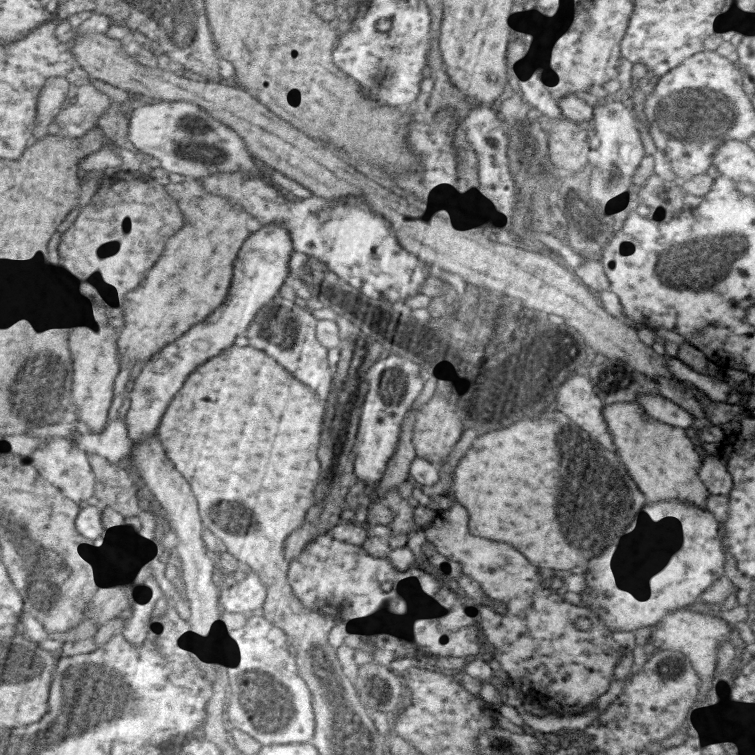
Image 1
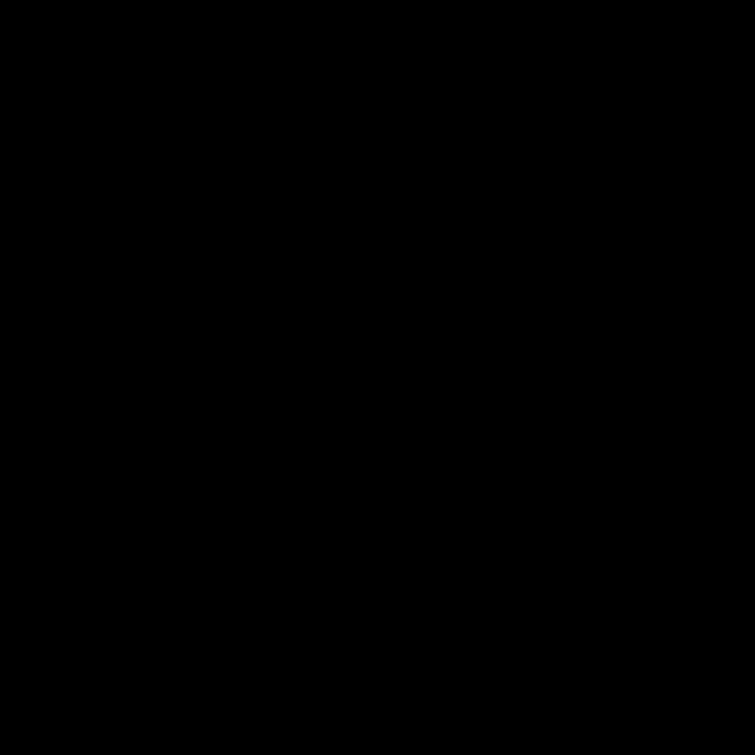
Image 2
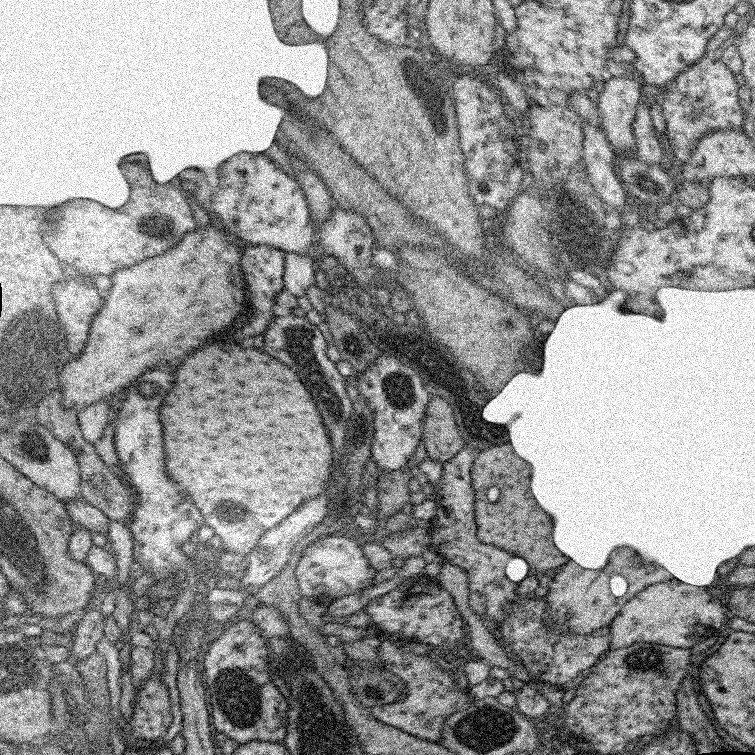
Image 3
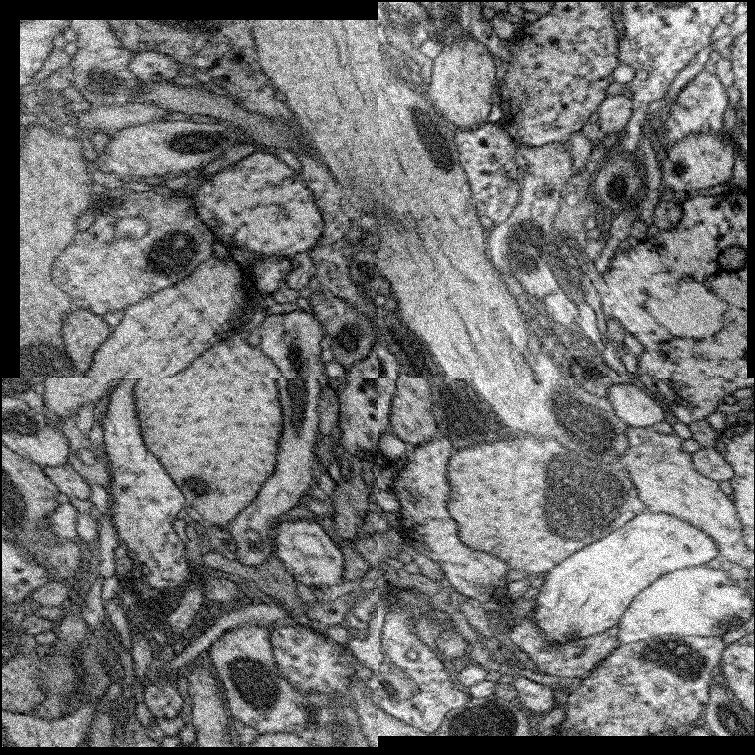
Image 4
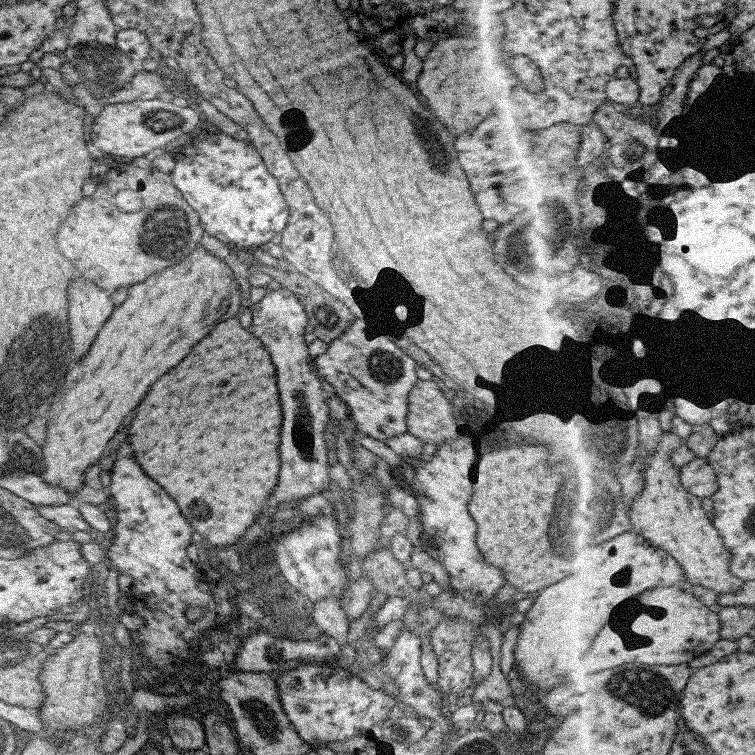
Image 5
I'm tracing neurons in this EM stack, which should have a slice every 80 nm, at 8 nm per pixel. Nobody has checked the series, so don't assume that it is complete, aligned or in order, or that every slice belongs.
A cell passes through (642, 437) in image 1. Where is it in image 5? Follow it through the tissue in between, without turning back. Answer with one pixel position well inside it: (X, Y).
(662, 514)

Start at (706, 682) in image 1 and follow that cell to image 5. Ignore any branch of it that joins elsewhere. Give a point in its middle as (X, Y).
(660, 626)

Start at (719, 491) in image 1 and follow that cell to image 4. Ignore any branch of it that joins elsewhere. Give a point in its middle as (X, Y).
(709, 464)

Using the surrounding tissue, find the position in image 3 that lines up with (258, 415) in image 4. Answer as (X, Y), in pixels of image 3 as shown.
(296, 439)

